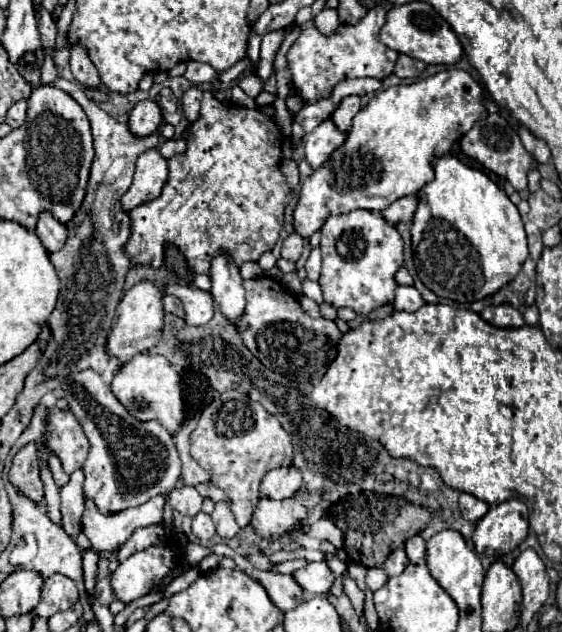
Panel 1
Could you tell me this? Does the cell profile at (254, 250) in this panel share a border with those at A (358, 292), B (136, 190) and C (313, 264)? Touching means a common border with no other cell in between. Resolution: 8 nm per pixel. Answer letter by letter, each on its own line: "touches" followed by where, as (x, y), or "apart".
A: apart
B: touches (160, 191)
C: apart

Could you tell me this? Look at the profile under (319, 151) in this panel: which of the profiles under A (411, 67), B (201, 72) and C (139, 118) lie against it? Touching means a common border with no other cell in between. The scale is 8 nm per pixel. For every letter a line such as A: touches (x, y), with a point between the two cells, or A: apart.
A: apart
B: apart
C: apart

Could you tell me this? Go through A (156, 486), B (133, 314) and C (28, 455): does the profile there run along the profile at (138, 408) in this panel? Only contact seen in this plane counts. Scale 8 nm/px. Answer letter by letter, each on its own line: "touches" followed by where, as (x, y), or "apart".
A: touches (134, 416)
B: touches (132, 358)
C: apart

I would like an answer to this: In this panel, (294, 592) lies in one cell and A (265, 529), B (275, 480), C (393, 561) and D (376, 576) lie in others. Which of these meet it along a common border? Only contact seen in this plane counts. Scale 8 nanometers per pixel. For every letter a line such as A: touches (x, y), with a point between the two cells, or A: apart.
A: apart
B: apart
C: apart
D: apart

